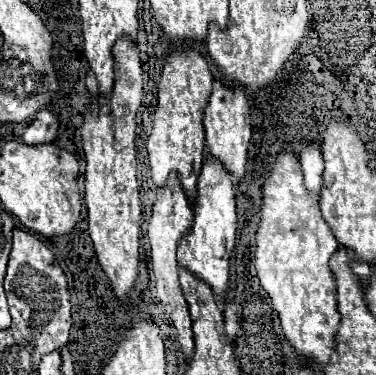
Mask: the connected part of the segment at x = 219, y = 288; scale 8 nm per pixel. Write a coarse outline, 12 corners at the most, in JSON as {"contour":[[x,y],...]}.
{"contour":[[212,156],[178,264],[228,294],[234,180]]}

